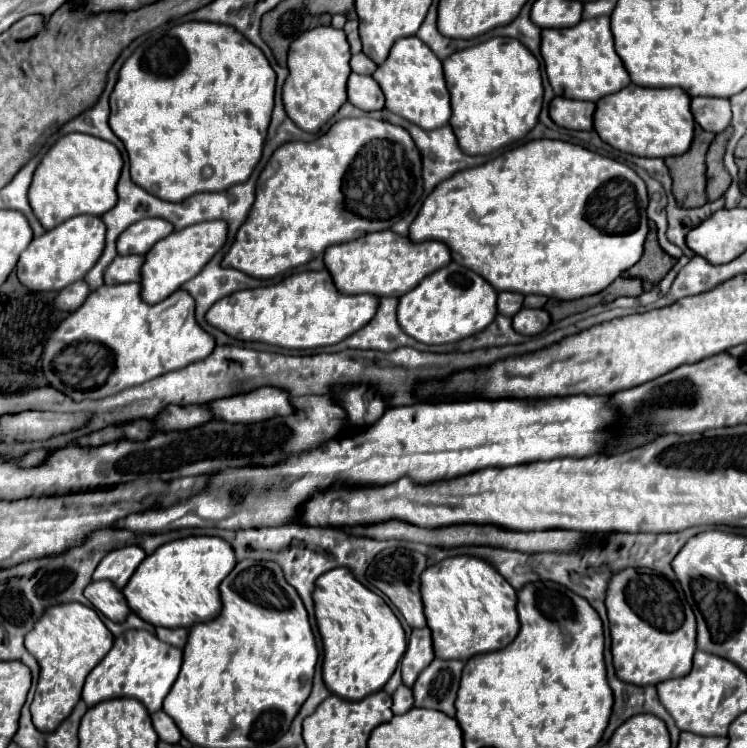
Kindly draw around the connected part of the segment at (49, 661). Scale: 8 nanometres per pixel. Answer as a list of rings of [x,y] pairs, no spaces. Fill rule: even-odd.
[[[79,602],[51,606],[51,610],[47,610],[47,614],[35,622],[33,630],[25,636],[25,648],[41,666],[37,692],[31,704],[31,714],[37,730],[53,732],[71,714],[81,698],[81,688],[87,674],[97,666],[97,662],[103,660],[111,646],[113,634],[107,630],[93,608]]]

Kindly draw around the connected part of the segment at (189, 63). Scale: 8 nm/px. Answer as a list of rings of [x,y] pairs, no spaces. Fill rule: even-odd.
[[[183,22],[183,24],[175,24],[171,28],[153,30],[133,50],[133,54],[123,62],[123,66],[119,70],[117,84],[109,96],[109,104],[111,104],[109,126],[115,132],[115,136],[125,144],[125,150],[129,156],[129,166],[131,166],[131,180],[135,184],[143,186],[145,190],[151,190],[151,194],[155,194],[157,198],[163,198],[167,202],[183,202],[183,198],[189,198],[191,194],[227,190],[235,184],[245,182],[251,176],[253,168],[261,160],[261,150],[263,150],[263,144],[267,138],[267,128],[269,128],[271,110],[273,110],[273,94],[275,94],[275,72],[269,66],[265,54],[255,44],[247,42],[247,38],[243,38],[243,34],[239,34],[235,28],[223,26],[223,24]]]

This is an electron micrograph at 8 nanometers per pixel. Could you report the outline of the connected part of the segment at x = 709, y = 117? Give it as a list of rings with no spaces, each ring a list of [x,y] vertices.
[[[691,98],[695,122],[707,132],[721,132],[731,122],[731,104],[725,98]]]

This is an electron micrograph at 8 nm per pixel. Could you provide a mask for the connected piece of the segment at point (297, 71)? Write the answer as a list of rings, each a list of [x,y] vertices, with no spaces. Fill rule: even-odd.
[[[317,26],[295,38],[287,52],[289,76],[283,84],[283,106],[287,116],[305,132],[317,132],[347,102],[349,44],[343,30],[333,26]]]

